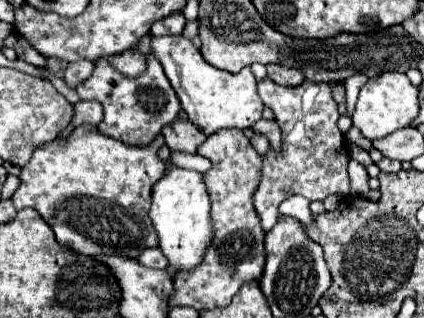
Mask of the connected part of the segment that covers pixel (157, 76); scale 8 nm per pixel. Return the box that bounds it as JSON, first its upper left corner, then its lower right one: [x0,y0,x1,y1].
[75,48,181,146]

